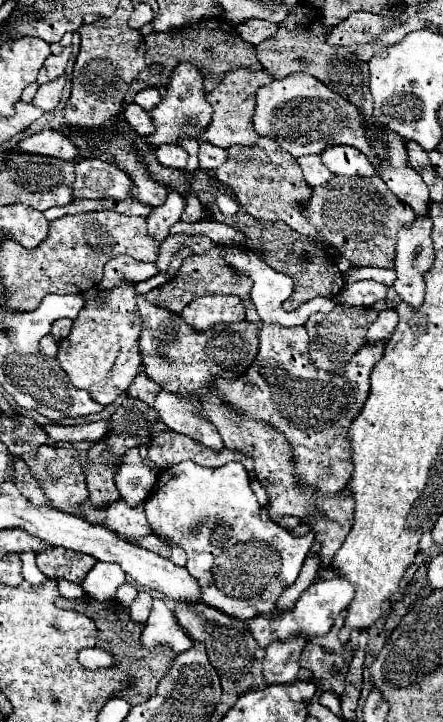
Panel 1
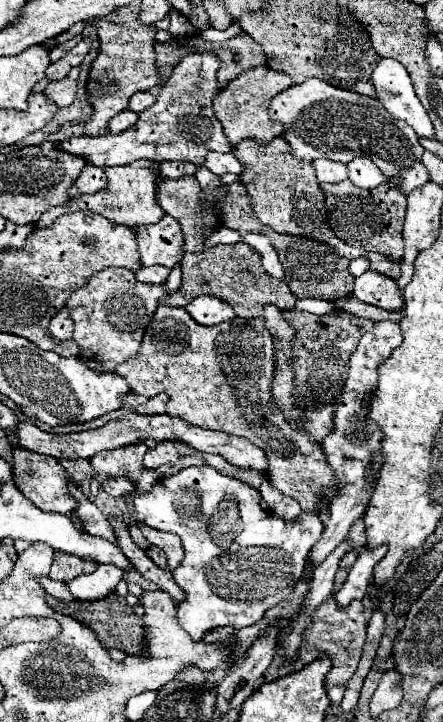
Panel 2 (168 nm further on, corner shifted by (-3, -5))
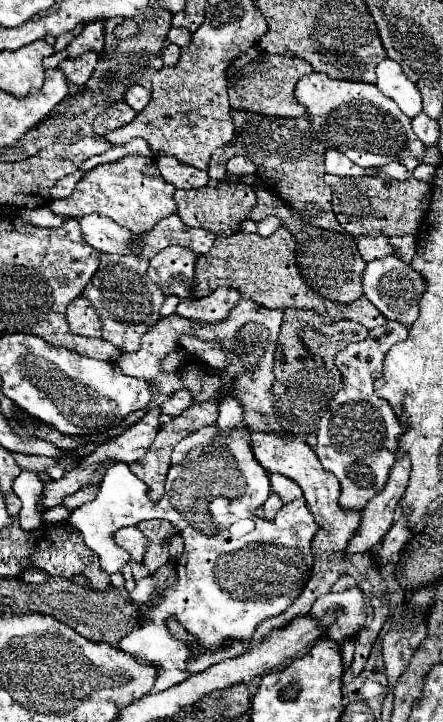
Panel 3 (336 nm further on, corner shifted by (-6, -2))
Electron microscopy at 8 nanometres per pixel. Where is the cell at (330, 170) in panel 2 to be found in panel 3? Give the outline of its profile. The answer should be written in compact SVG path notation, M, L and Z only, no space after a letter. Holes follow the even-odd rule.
M328 149L326 151L326 173L332 173L332 175L340 175L340 177L362 177L364 175L364 169L354 165L352 161L348 161L348 157L340 151L334 151L334 149Z

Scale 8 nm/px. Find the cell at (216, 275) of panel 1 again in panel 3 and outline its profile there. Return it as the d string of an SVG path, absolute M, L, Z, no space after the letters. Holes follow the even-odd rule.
M280 227L270 237L260 237L256 233L234 233L234 237L216 237L214 247L210 253L198 257L196 261L196 285L192 289L192 295L196 299L202 299L204 295L210 295L218 287L232 287L242 293L244 299L250 299L266 309L288 309L288 307L300 307L300 309L314 309L322 315L328 315L330 319L350 319L356 323L362 323L366 329L374 329L380 325L386 325L384 317L372 309L346 309L344 305L350 305L354 301L342 301L332 303L324 301L324 297L316 297L312 289L302 281L298 267L296 267L296 243L292 235Z

